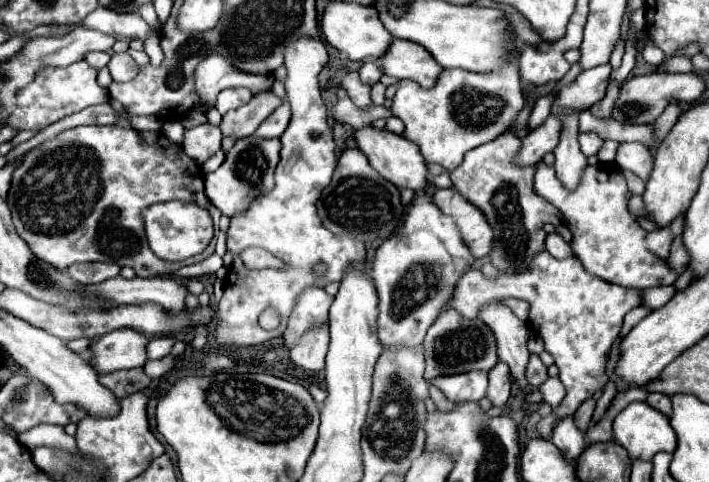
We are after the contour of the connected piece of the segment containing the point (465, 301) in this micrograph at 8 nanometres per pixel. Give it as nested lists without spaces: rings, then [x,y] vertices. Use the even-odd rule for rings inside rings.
[[[542,251],[528,273],[518,275],[498,275],[496,281],[482,277],[480,271],[466,271],[454,287],[454,293],[444,309],[454,309],[466,319],[478,317],[478,309],[486,301],[500,301],[506,297],[526,299],[530,303],[528,321],[532,329],[542,337],[546,351],[554,357],[556,367],[560,369],[560,381],[566,387],[566,397],[558,407],[552,409],[548,417],[542,417],[538,423],[538,433],[542,439],[552,437],[556,419],[572,415],[582,401],[602,389],[608,381],[606,377],[606,355],[620,333],[624,315],[640,305],[640,293],[622,285],[602,281],[596,275],[590,275],[578,257],[554,259],[550,253]]]

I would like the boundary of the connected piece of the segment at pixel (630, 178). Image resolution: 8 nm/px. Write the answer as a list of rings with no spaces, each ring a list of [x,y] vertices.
[[[616,167],[616,171],[620,171],[624,177],[626,177],[626,183],[628,183],[628,189],[630,189],[630,193],[632,195],[642,195],[644,193],[644,181],[640,179],[640,177],[636,177],[634,173],[630,173],[630,171],[626,171],[626,169],[620,169],[620,167]]]

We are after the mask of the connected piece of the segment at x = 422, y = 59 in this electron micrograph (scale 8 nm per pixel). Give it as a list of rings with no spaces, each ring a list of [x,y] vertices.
[[[394,39],[394,45],[390,45],[390,53],[382,57],[378,65],[382,65],[382,71],[386,75],[416,81],[424,89],[434,87],[436,79],[442,73],[442,67],[422,45],[402,39]]]

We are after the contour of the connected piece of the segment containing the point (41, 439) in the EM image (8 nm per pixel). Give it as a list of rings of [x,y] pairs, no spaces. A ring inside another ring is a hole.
[[[46,423],[20,433],[18,435],[18,441],[28,451],[32,451],[36,447],[58,447],[58,449],[74,451],[74,447],[76,447],[74,437],[66,435],[64,427],[60,427],[60,425],[46,425]]]

